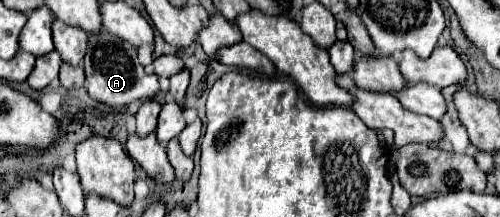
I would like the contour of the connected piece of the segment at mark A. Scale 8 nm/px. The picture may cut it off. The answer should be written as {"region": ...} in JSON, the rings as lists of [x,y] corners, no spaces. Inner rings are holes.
{"region":[[[107,31],[89,37],[85,55],[85,77],[89,97],[109,107],[127,107],[133,101],[153,99],[159,93],[159,77],[145,73],[143,65],[137,59],[137,49]]]}

